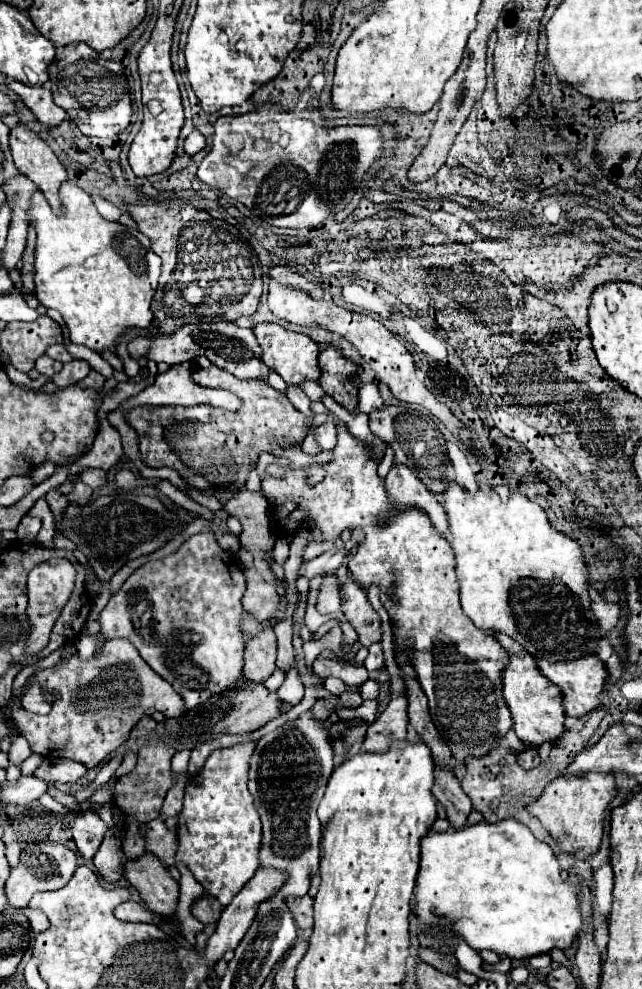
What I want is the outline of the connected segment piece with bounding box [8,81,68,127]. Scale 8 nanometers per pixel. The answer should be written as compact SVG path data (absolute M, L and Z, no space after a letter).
M10 81L8 87L24 101L34 117L46 127L58 127L68 115L52 101L52 93L46 87L30 87L20 81Z

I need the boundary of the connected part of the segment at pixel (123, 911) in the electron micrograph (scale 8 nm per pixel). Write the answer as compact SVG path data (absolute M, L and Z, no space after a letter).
M126 901L120 907L116 907L114 915L120 921L142 921L142 923L152 923L152 917L154 917L154 913L144 909L140 903L132 903L132 901Z

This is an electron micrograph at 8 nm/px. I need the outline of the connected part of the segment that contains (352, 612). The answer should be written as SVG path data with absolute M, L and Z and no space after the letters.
M354 579L338 583L342 593L342 613L358 633L360 645L370 647L372 643L382 641L382 621L378 613L372 609L366 591Z

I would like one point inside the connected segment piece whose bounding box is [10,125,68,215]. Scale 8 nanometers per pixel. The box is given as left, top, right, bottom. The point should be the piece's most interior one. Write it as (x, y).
(32, 157)

